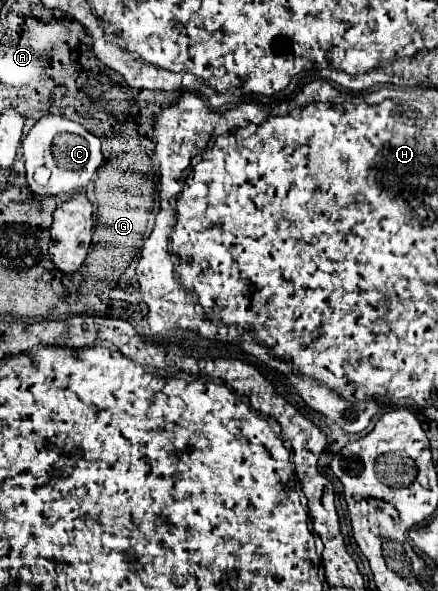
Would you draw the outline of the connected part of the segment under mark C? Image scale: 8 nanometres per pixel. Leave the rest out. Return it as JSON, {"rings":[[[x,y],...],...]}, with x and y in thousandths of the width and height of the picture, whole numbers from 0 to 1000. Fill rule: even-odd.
{"rings":[[[130,195],[94,198],[75,212],[75,218],[57,228],[48,249],[53,249],[62,310],[71,323],[84,330],[176,327],[203,313],[208,299],[235,276],[231,239],[180,208]]]}

